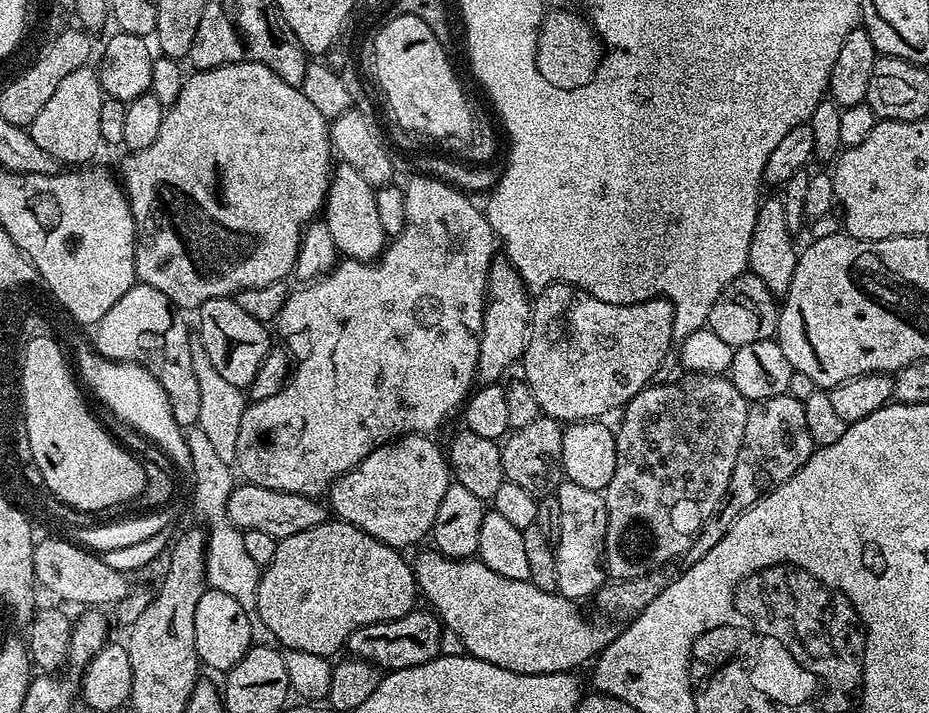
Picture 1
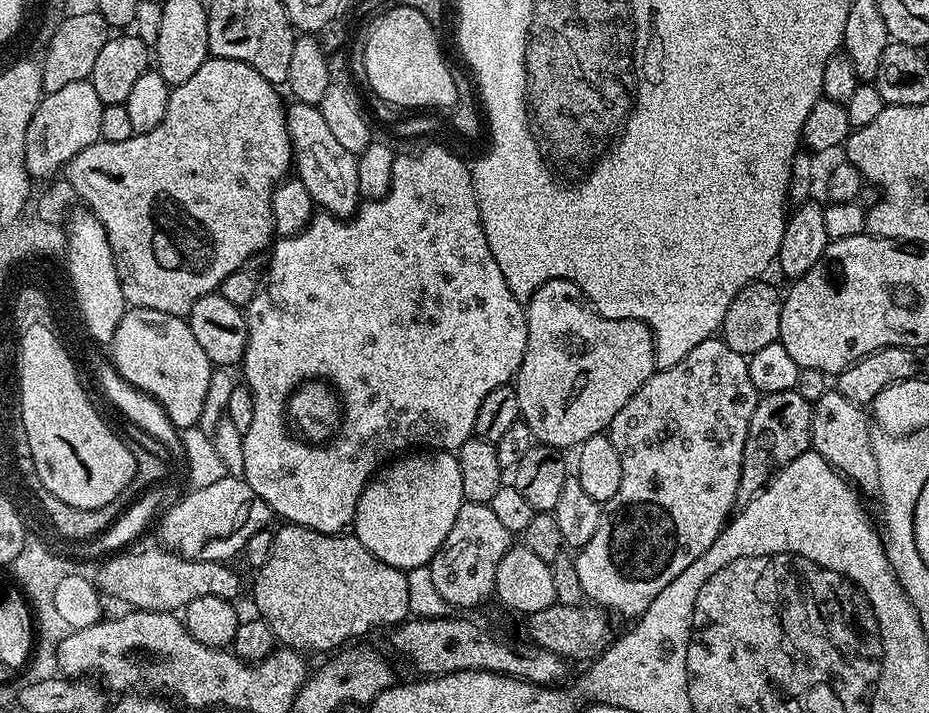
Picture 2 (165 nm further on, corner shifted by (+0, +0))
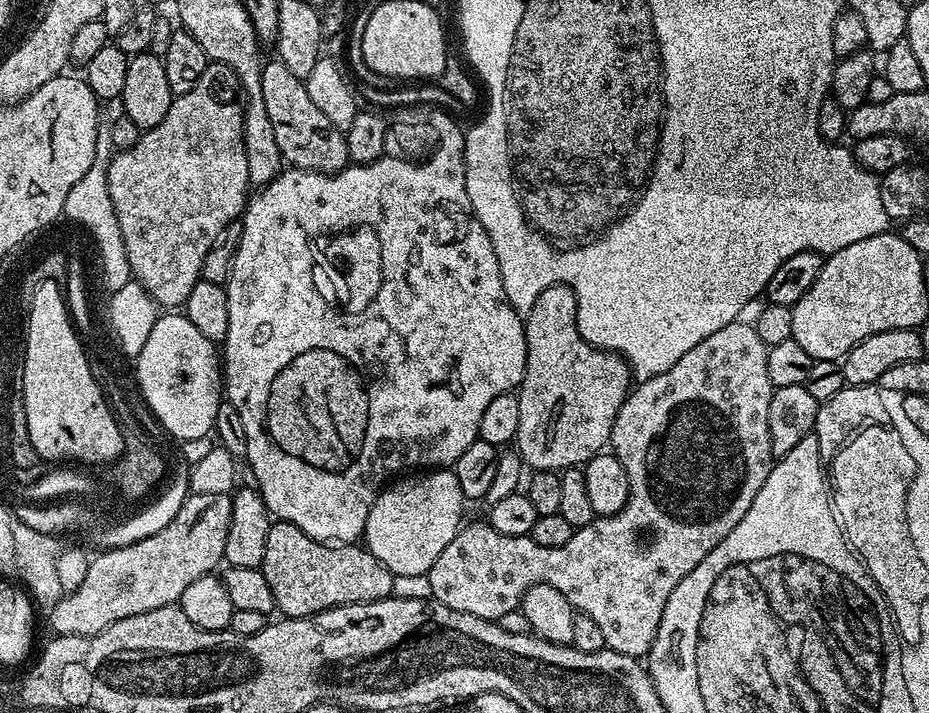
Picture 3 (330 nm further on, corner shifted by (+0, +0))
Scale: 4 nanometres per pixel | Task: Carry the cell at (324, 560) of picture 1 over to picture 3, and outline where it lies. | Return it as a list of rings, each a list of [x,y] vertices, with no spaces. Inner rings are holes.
[[[285,520],[273,522],[266,534],[266,558],[262,571],[266,582],[270,582],[270,590],[274,590],[277,609],[288,618],[313,616],[331,608],[340,608],[343,604],[369,604],[392,596],[392,571],[378,562],[378,558],[374,558],[367,547],[357,546],[352,542],[333,546],[323,540],[310,538],[302,530],[298,530],[298,526]]]

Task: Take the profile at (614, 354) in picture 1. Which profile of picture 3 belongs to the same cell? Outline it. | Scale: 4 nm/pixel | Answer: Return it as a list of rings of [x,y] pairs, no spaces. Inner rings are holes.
[[[555,284],[538,294],[534,306],[523,317],[526,334],[526,370],[518,389],[518,430],[515,451],[529,469],[559,473],[565,468],[578,468],[590,458],[605,451],[612,438],[612,427],[618,410],[634,384],[628,363],[617,352],[594,348],[582,338],[576,325],[576,299],[566,284]]]

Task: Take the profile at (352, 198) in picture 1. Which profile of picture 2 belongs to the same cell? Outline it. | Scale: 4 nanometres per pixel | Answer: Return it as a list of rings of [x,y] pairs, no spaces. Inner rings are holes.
[[[289,103],[288,133],[292,143],[294,172],[310,190],[310,198],[317,209],[337,218],[347,218],[356,213],[362,201],[358,190],[357,153],[346,150],[336,141],[333,132],[326,127],[326,118],[322,118],[315,104]]]

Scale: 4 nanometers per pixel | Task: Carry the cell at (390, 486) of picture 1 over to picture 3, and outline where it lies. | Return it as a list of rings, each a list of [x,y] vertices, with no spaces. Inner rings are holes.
[[[435,469],[397,479],[376,497],[370,518],[366,518],[363,543],[378,562],[392,571],[393,576],[427,575],[438,555],[459,532],[464,507],[466,501],[461,486],[451,469]]]

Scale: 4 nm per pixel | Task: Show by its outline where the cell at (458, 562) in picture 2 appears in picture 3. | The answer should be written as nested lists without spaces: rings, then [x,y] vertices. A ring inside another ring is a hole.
[[[744,323],[722,326],[722,330],[717,330],[715,334],[710,334],[710,338],[698,342],[694,350],[686,350],[686,354],[682,354],[682,358],[678,358],[678,362],[674,362],[670,370],[649,380],[639,381],[629,391],[616,415],[610,441],[611,451],[622,462],[622,466],[626,466],[626,478],[630,482],[630,498],[626,506],[618,510],[618,514],[601,516],[586,526],[575,529],[570,542],[566,542],[566,546],[561,548],[538,546],[538,542],[534,542],[531,536],[498,534],[498,530],[494,530],[487,522],[465,523],[428,570],[432,599],[442,606],[450,606],[450,610],[462,610],[462,614],[474,614],[474,618],[499,622],[502,614],[510,614],[519,609],[526,590],[530,590],[536,584],[549,584],[554,586],[554,590],[562,590],[562,594],[566,594],[576,612],[584,612],[590,618],[594,618],[594,623],[602,630],[605,645],[612,651],[637,658],[647,657],[660,629],[662,610],[666,610],[666,602],[670,594],[674,594],[674,586],[678,586],[678,582],[682,582],[682,578],[686,578],[686,574],[690,574],[690,570],[694,570],[694,566],[698,566],[698,562],[702,562],[702,558],[706,558],[706,554],[710,554],[710,550],[714,550],[714,546],[718,546],[718,542],[722,542],[722,538],[726,538],[726,534],[730,534],[730,530],[734,530],[734,526],[742,522],[742,518],[750,510],[750,502],[758,498],[758,490],[762,490],[762,482],[766,482],[774,463],[768,429],[770,398],[774,391],[766,370],[769,345],[764,344],[762,338],[758,338],[756,329],[751,323]]]

